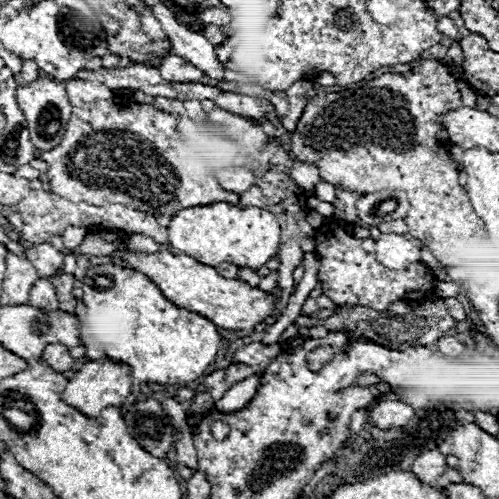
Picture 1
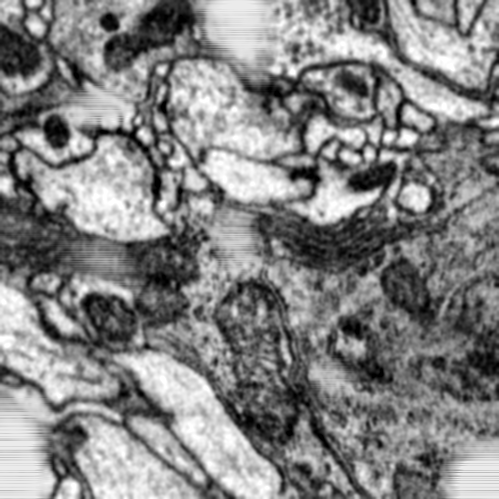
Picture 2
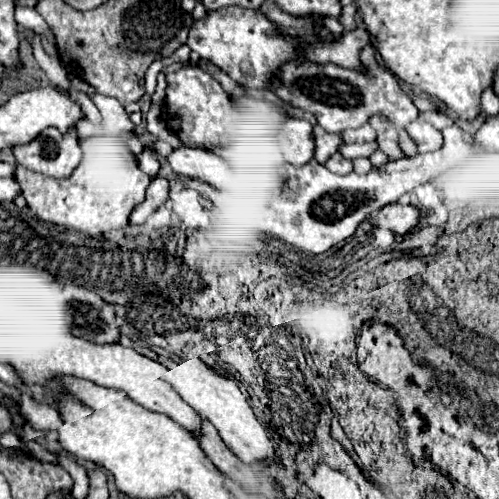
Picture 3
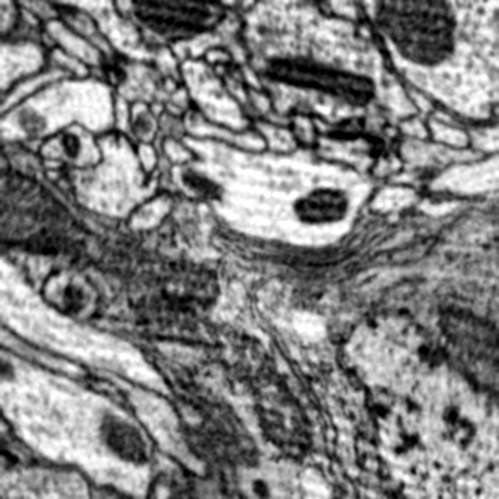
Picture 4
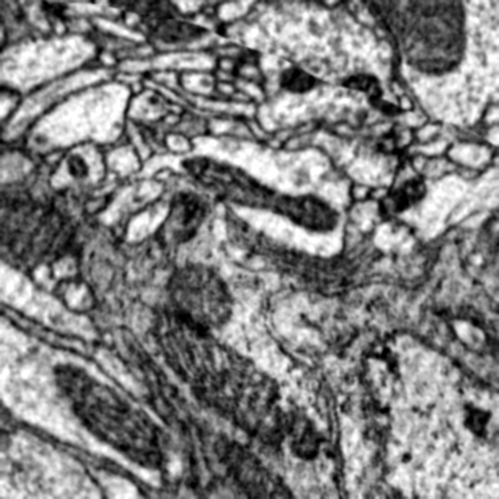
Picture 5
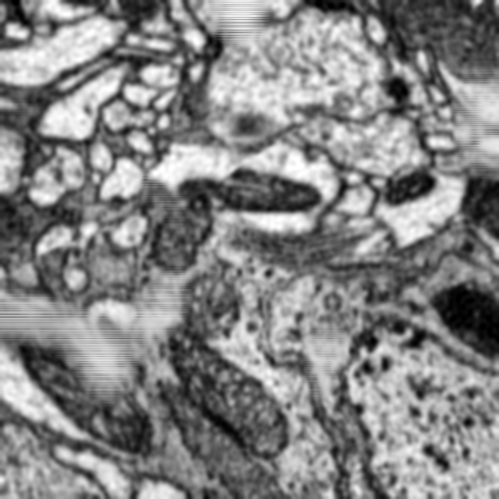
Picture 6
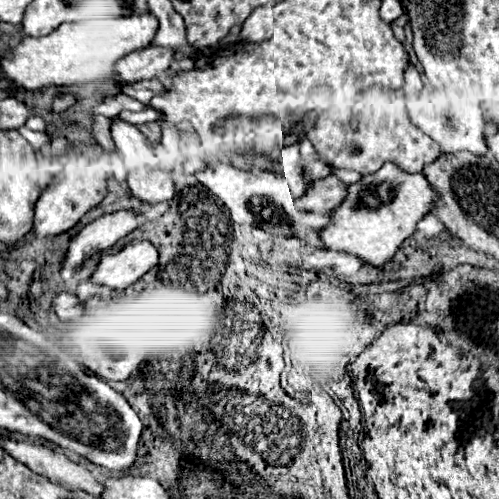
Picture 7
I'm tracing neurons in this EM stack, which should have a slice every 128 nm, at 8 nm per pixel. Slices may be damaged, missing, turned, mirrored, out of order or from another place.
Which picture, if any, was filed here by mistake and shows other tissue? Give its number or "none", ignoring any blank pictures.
1

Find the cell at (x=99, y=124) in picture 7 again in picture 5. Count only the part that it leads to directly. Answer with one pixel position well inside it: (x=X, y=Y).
(x=151, y=107)

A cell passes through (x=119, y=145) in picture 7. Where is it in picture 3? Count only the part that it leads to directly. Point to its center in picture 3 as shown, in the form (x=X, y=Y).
(x=191, y=162)

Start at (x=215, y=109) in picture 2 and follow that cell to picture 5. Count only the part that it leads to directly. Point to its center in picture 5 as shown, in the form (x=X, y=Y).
(x=198, y=83)

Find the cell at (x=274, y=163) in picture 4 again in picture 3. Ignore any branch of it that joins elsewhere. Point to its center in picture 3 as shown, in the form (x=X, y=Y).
(x=311, y=208)

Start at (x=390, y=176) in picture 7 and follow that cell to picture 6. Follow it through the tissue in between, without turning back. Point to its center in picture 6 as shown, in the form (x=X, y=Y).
(x=415, y=207)

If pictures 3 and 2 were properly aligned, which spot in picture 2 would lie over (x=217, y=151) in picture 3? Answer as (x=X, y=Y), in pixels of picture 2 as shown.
(x=228, y=146)

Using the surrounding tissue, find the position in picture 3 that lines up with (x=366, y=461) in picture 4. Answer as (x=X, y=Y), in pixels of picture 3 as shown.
(x=379, y=452)

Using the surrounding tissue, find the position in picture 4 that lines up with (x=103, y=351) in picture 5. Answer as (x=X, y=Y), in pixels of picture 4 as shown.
(x=84, y=352)

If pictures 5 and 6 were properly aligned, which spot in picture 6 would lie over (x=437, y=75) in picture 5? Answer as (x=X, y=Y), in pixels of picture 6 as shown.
(x=470, y=75)

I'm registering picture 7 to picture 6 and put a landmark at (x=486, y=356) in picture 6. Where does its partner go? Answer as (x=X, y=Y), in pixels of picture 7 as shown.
(x=485, y=350)

